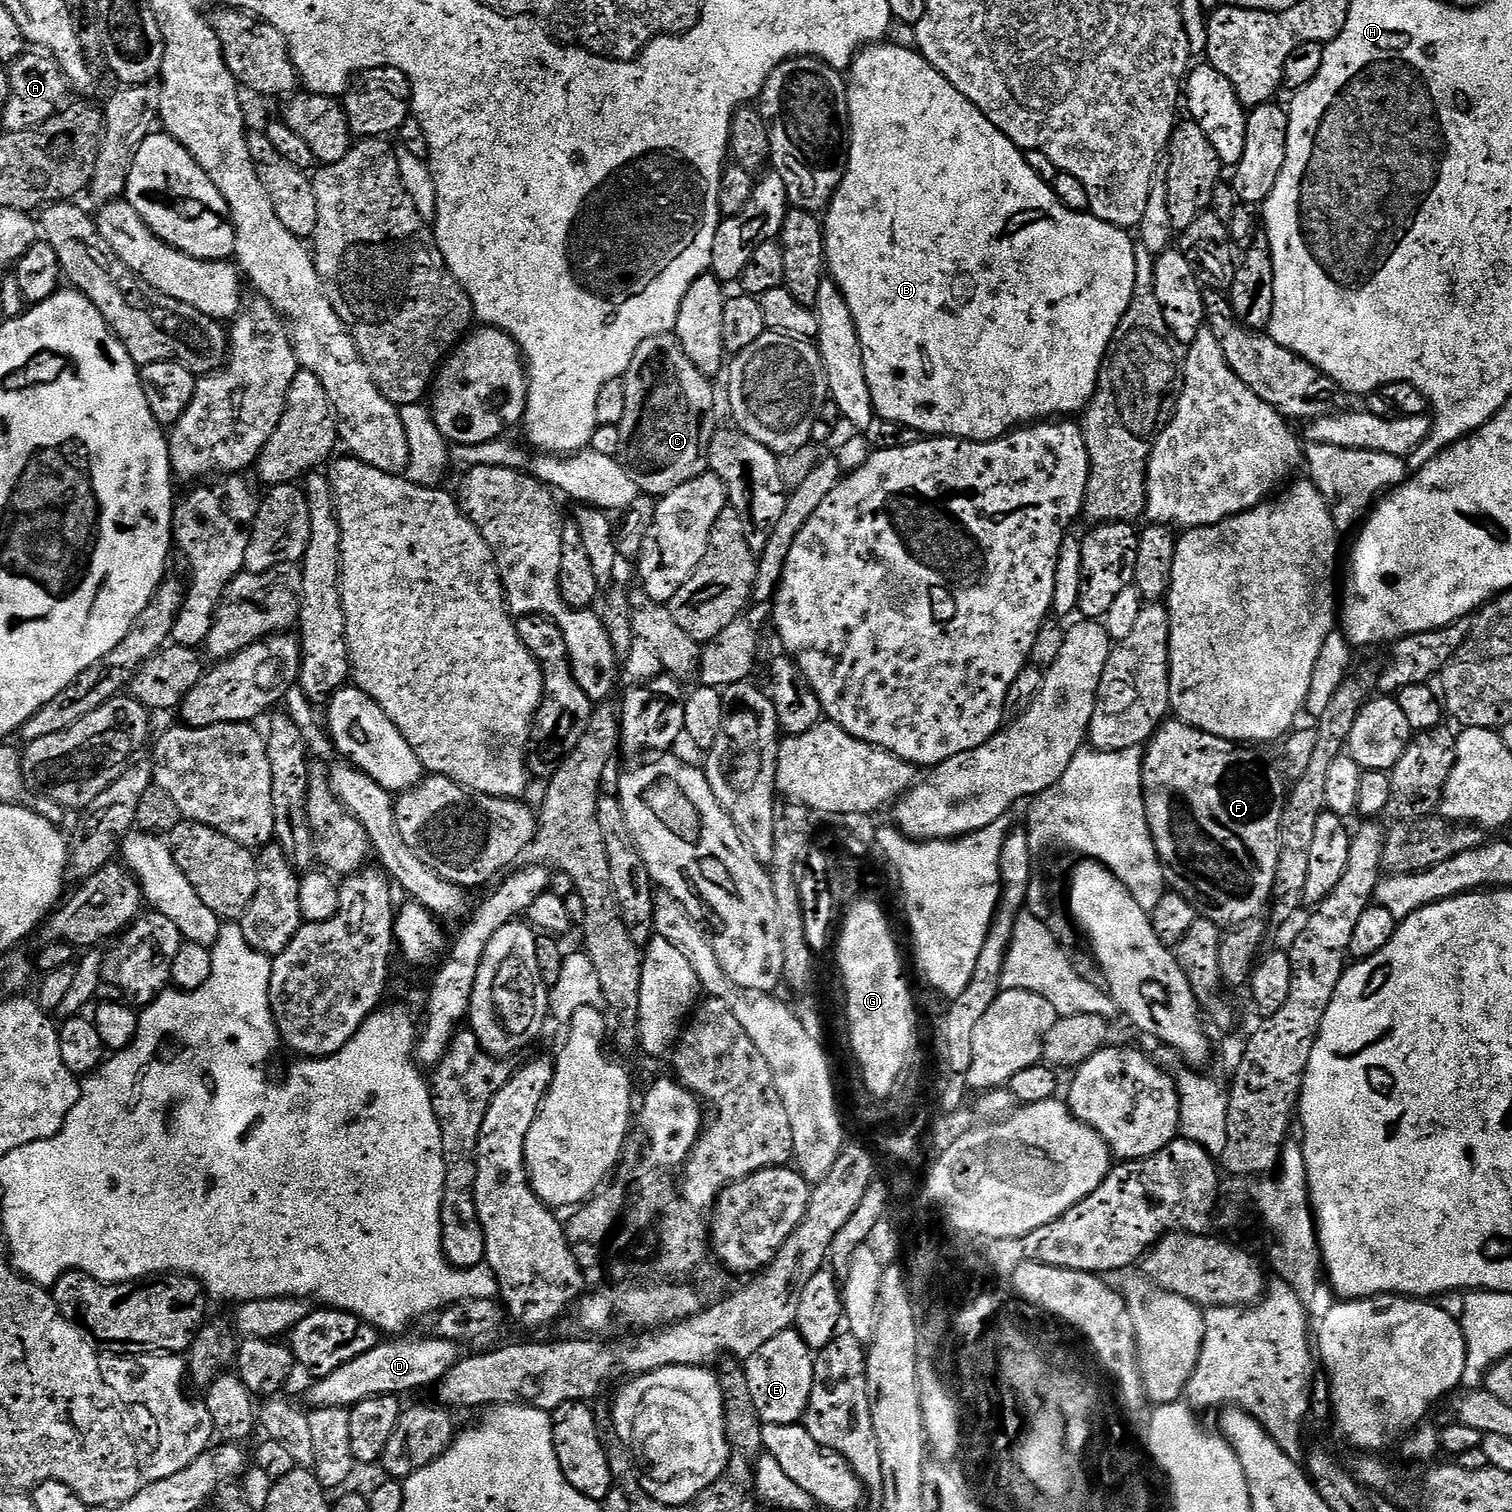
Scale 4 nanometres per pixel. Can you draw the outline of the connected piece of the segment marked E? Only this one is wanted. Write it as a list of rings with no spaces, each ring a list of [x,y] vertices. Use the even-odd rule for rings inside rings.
[[[789,1330],[770,1338],[766,1346],[758,1349],[758,1354],[754,1354],[747,1360],[743,1365],[743,1370],[746,1374],[746,1382],[750,1386],[750,1398],[754,1398],[754,1406],[764,1424],[800,1424],[803,1421],[804,1412],[810,1402],[810,1392],[814,1386],[815,1365],[813,1349],[806,1346],[804,1339],[795,1330]]]

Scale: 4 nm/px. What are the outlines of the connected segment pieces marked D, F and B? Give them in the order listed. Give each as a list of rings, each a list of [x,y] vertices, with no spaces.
[[[388,1338],[379,1344],[374,1350],[354,1358],[354,1362],[346,1362],[346,1366],[338,1366],[334,1374],[326,1374],[313,1379],[308,1388],[308,1400],[313,1409],[318,1408],[347,1408],[353,1404],[369,1400],[375,1396],[396,1396],[400,1392],[412,1392],[415,1388],[428,1389],[442,1379],[458,1361],[457,1345],[453,1341],[443,1338],[431,1338],[432,1340],[400,1340],[404,1338]]]
[[[1168,718],[1157,728],[1156,735],[1148,741],[1142,752],[1142,767],[1144,769],[1144,802],[1142,807],[1148,815],[1148,825],[1156,843],[1156,852],[1160,855],[1160,863],[1164,866],[1167,883],[1181,896],[1185,896],[1203,919],[1221,926],[1235,926],[1247,920],[1257,919],[1261,915],[1260,911],[1263,908],[1265,911],[1269,907],[1274,878],[1278,870],[1278,850],[1280,849],[1278,846],[1278,826],[1282,822],[1282,810],[1286,796],[1283,791],[1280,793],[1279,782],[1268,773],[1268,768],[1260,761],[1259,754],[1251,752],[1248,748],[1251,747],[1241,746],[1231,740],[1223,740],[1220,736],[1202,731],[1201,728],[1192,728],[1182,720]]]
[[[877,42],[857,52],[856,58],[852,62],[850,75],[847,77],[847,79],[849,78],[848,108],[846,104],[846,124],[850,129],[850,139],[848,141],[848,173],[842,178],[838,190],[833,194],[832,200],[829,202],[822,216],[826,268],[836,287],[839,288],[840,293],[846,298],[846,302],[850,306],[852,317],[856,322],[858,338],[862,346],[862,362],[866,370],[866,382],[870,386],[870,398],[872,399],[875,415],[879,417],[881,421],[889,424],[901,424],[907,428],[918,430],[928,438],[954,436],[962,440],[986,442],[987,440],[997,440],[999,436],[1003,436],[1021,426],[1031,425],[1033,422],[1044,422],[1049,418],[1068,418],[1073,415],[1071,412],[1076,412],[1076,414],[1083,413],[1096,393],[1096,387],[1100,381],[1100,367],[1104,361],[1104,356],[1108,353],[1108,348],[1112,346],[1114,334],[1118,330],[1122,318],[1128,312],[1128,307],[1132,305],[1132,299],[1136,297],[1137,294],[1135,284],[1137,241],[1135,239],[1132,241],[1131,238],[1128,237],[1131,235],[1129,235],[1125,229],[1119,228],[1117,224],[1100,220],[1087,211],[1075,212],[1075,210],[1068,208],[1067,205],[1056,196],[1053,185],[1049,183],[1048,180],[1044,181],[1043,178],[1028,165],[1028,160],[1024,157],[1027,155],[1016,147],[1016,143],[1006,134],[999,132],[994,126],[994,122],[990,122],[990,118],[986,118],[986,114],[982,114],[982,110],[978,110],[978,106],[974,106],[974,102],[967,100],[930,61],[924,59],[919,51],[913,50],[911,47],[909,47],[910,49],[899,48],[896,44],[888,43],[889,42]]]

